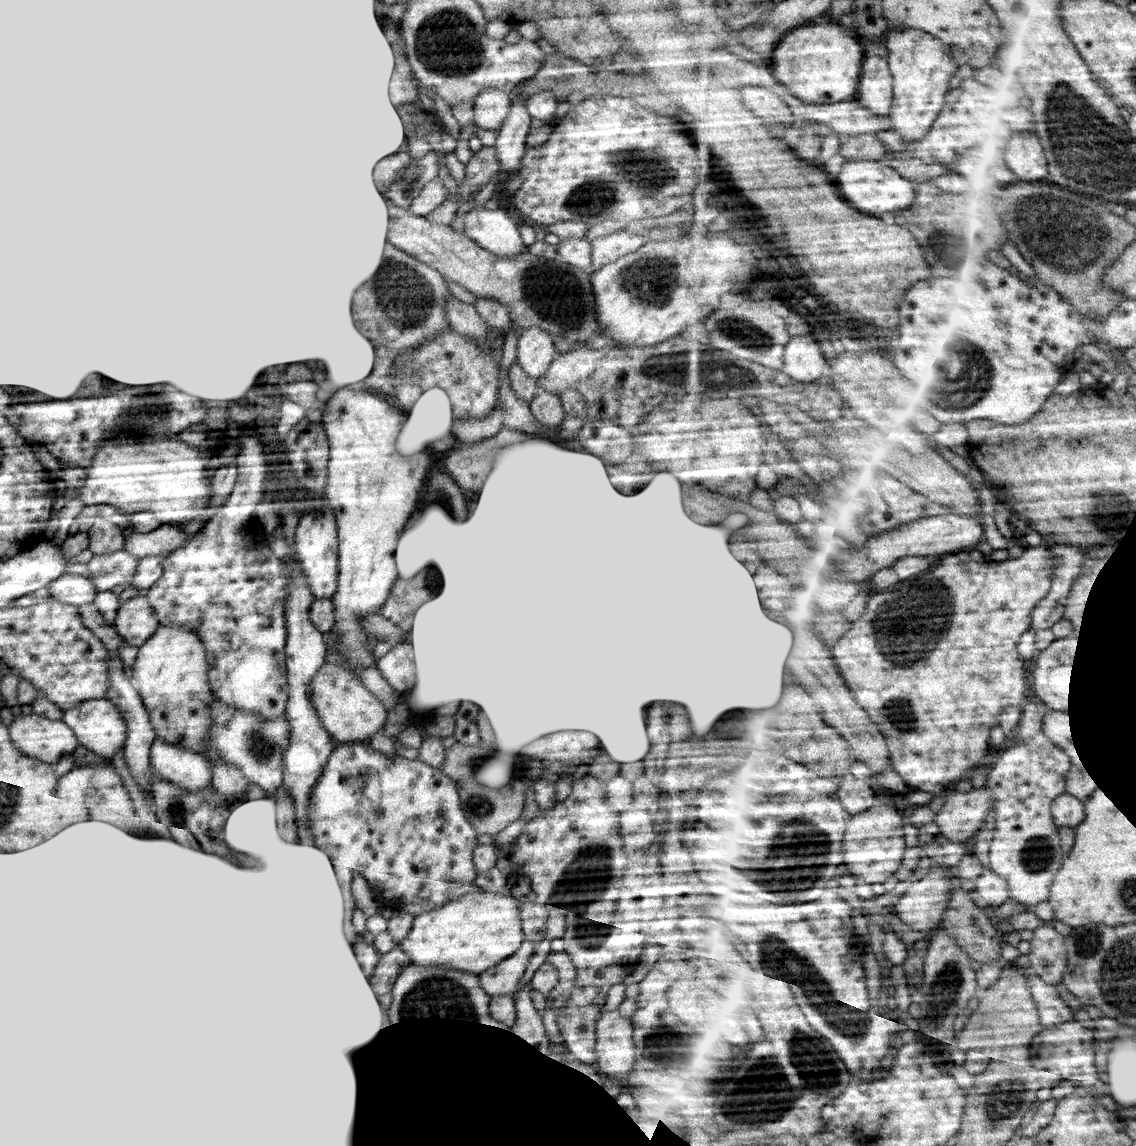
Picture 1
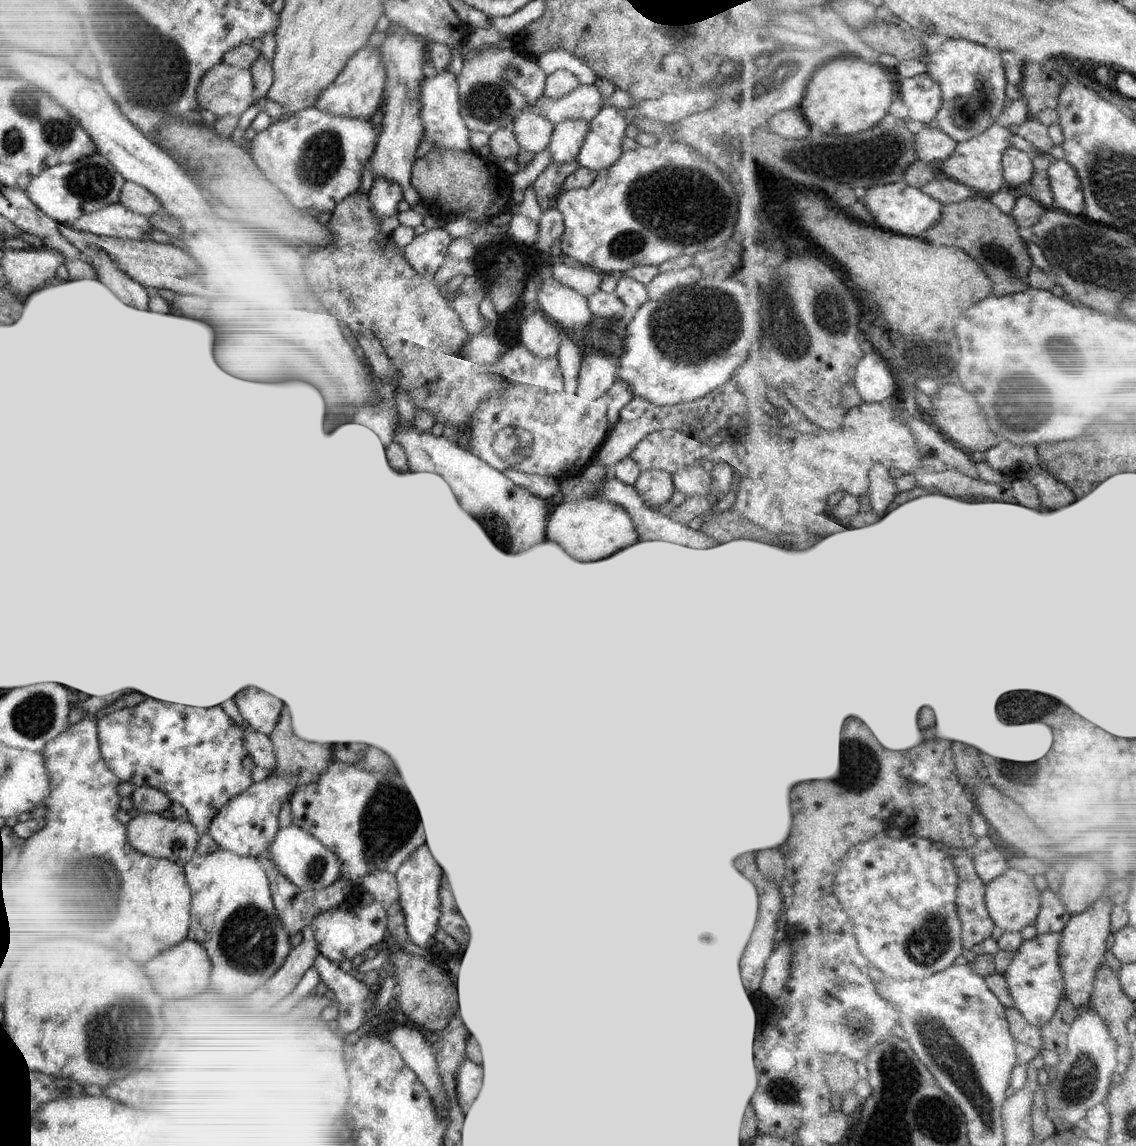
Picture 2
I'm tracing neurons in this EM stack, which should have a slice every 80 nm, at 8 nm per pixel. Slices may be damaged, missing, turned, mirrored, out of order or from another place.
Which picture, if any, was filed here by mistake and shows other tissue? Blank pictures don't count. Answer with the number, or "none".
none

